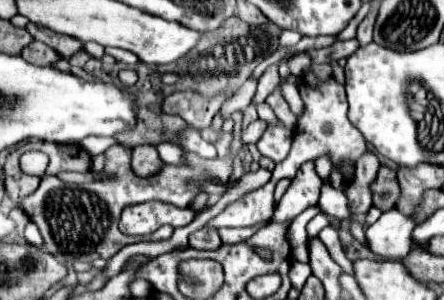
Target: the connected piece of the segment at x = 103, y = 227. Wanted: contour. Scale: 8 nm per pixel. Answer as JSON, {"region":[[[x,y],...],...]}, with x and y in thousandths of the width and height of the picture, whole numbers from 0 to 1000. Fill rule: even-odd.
{"region":[[[529,433],[520,507],[511,527],[462,533],[462,527],[448,527],[444,513],[412,513],[412,547],[403,553],[367,547],[354,580],[336,593],[318,593],[295,567],[295,500],[273,480],[259,480],[250,500],[236,507],[241,520],[236,567],[245,580],[259,573],[255,593],[200,607],[200,613],[151,613],[133,600],[128,587],[97,587],[88,627],[52,667],[52,700],[83,747],[101,807],[97,820],[115,847],[142,853],[155,867],[187,867],[187,873],[205,873],[214,860],[241,867],[286,813],[318,807],[318,800],[367,800],[367,793],[381,793],[392,770],[387,757],[367,753],[354,773],[331,780],[331,787],[273,780],[264,760],[264,740],[268,740],[268,707],[277,700],[277,687],[336,673],[336,667],[363,667],[403,693],[421,693],[462,613],[516,607],[520,573],[525,573],[525,533],[538,513],[543,487],[547,487],[543,433]]]}

